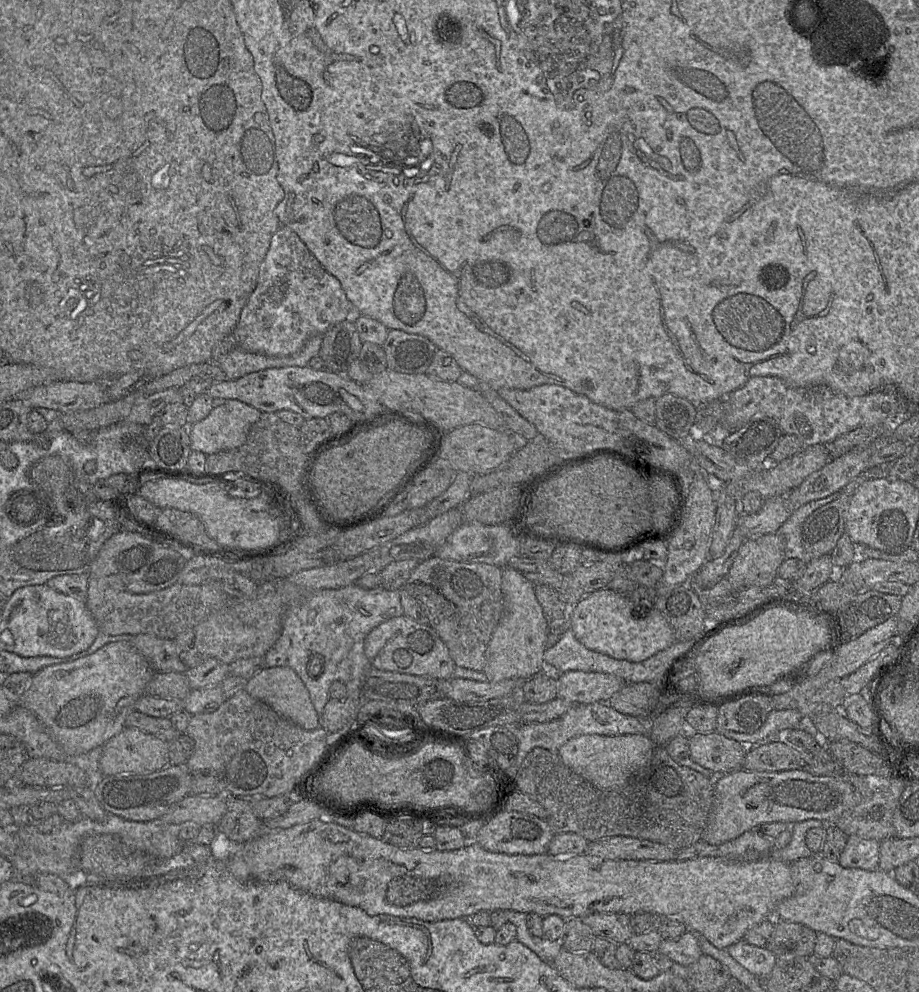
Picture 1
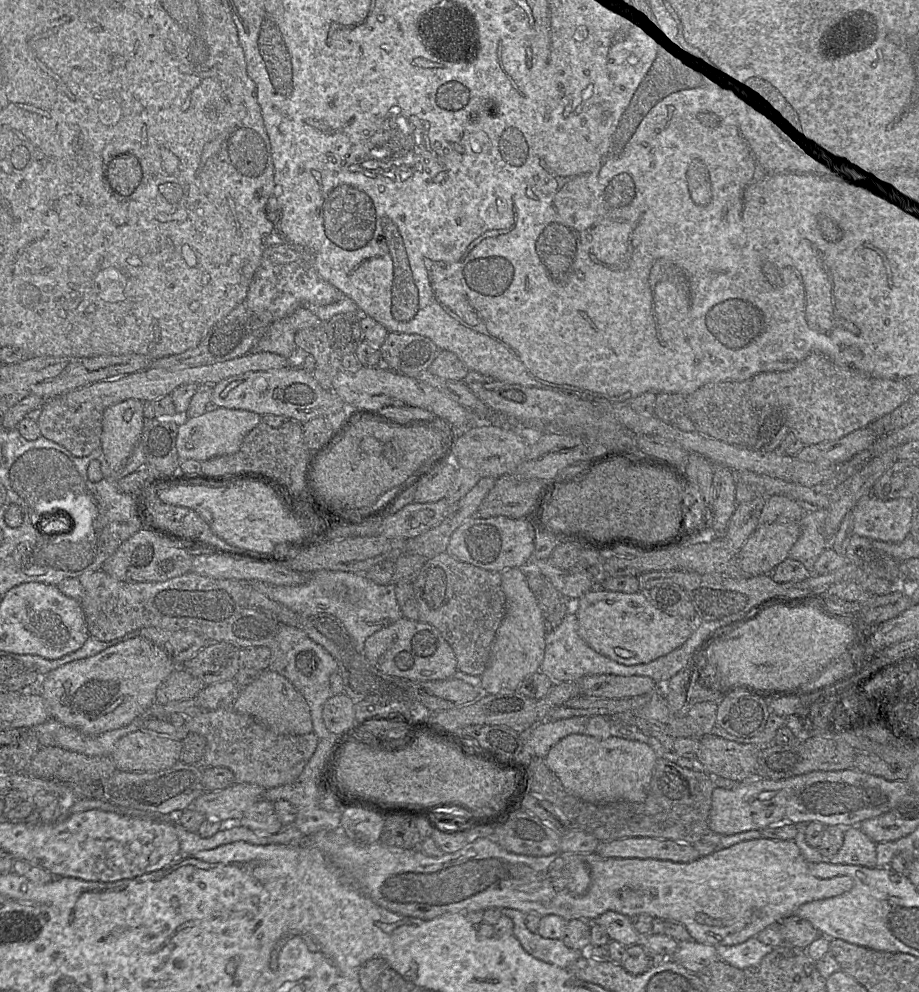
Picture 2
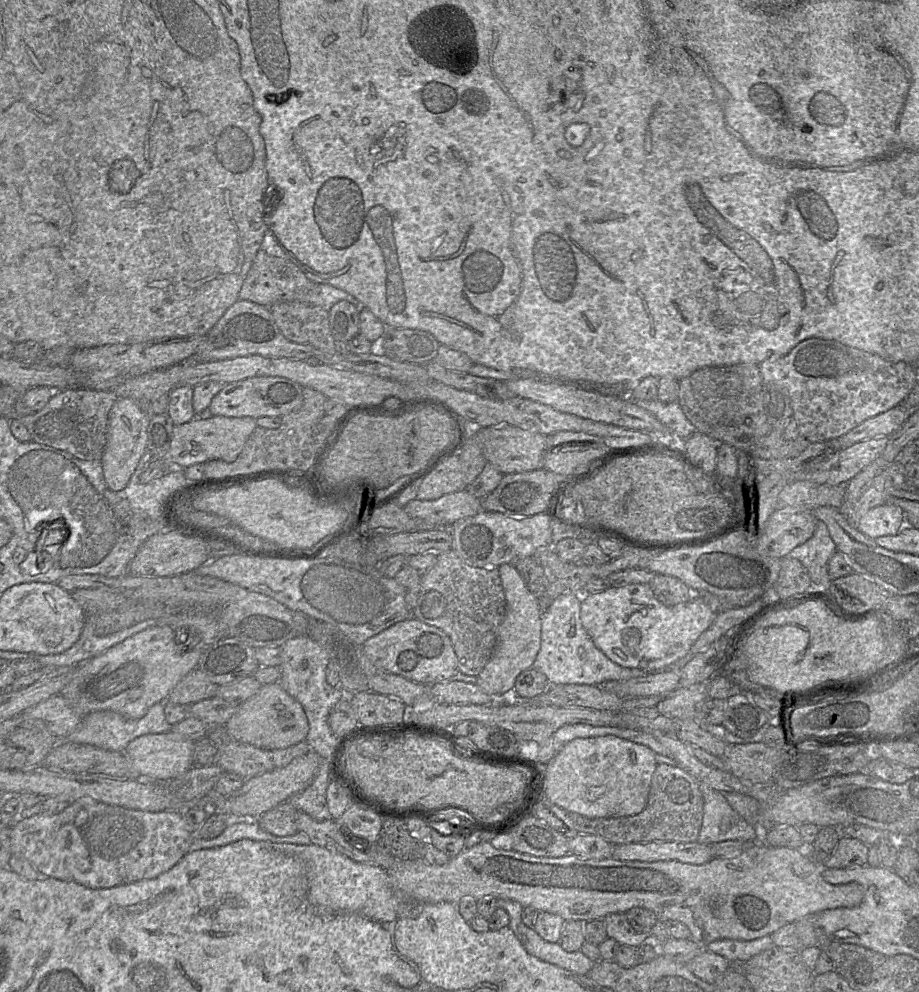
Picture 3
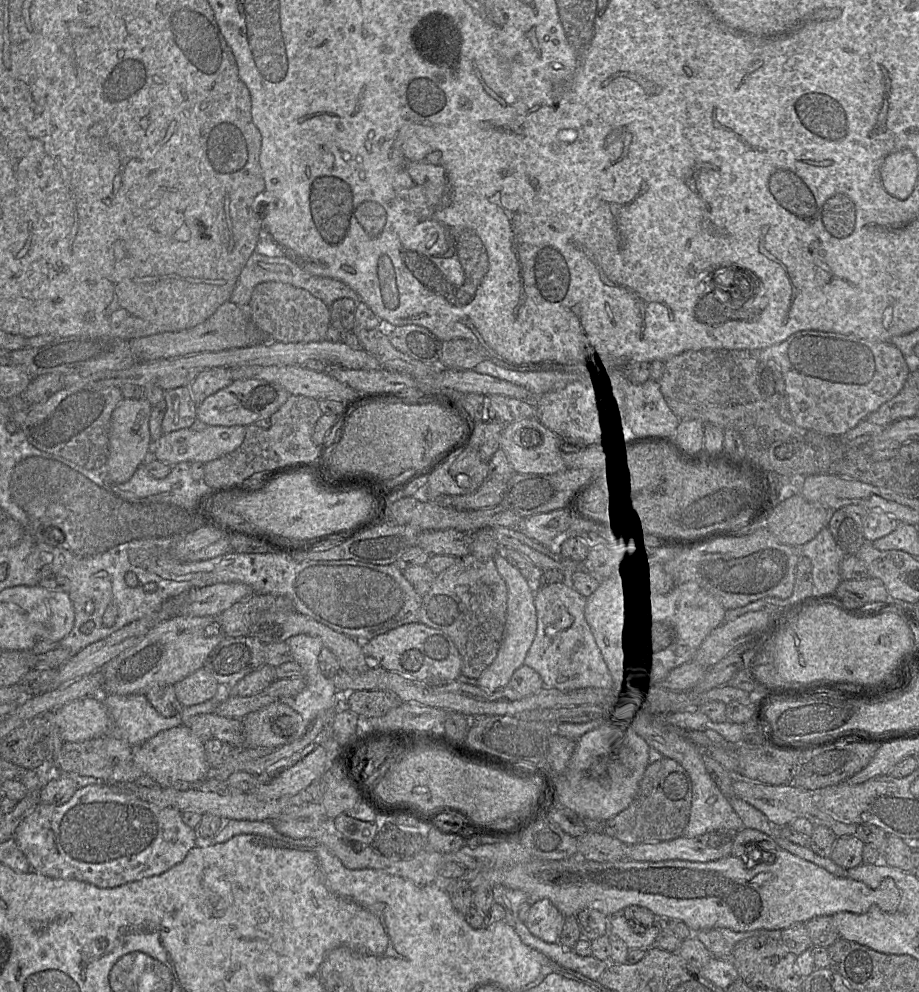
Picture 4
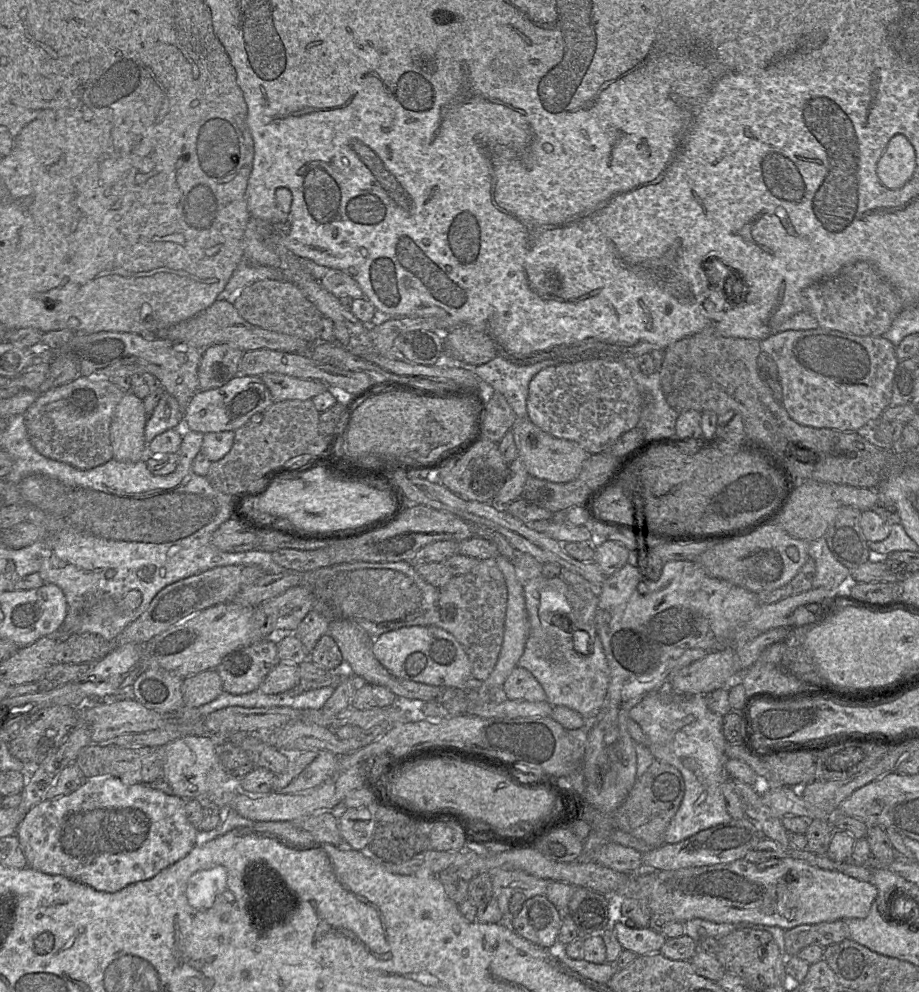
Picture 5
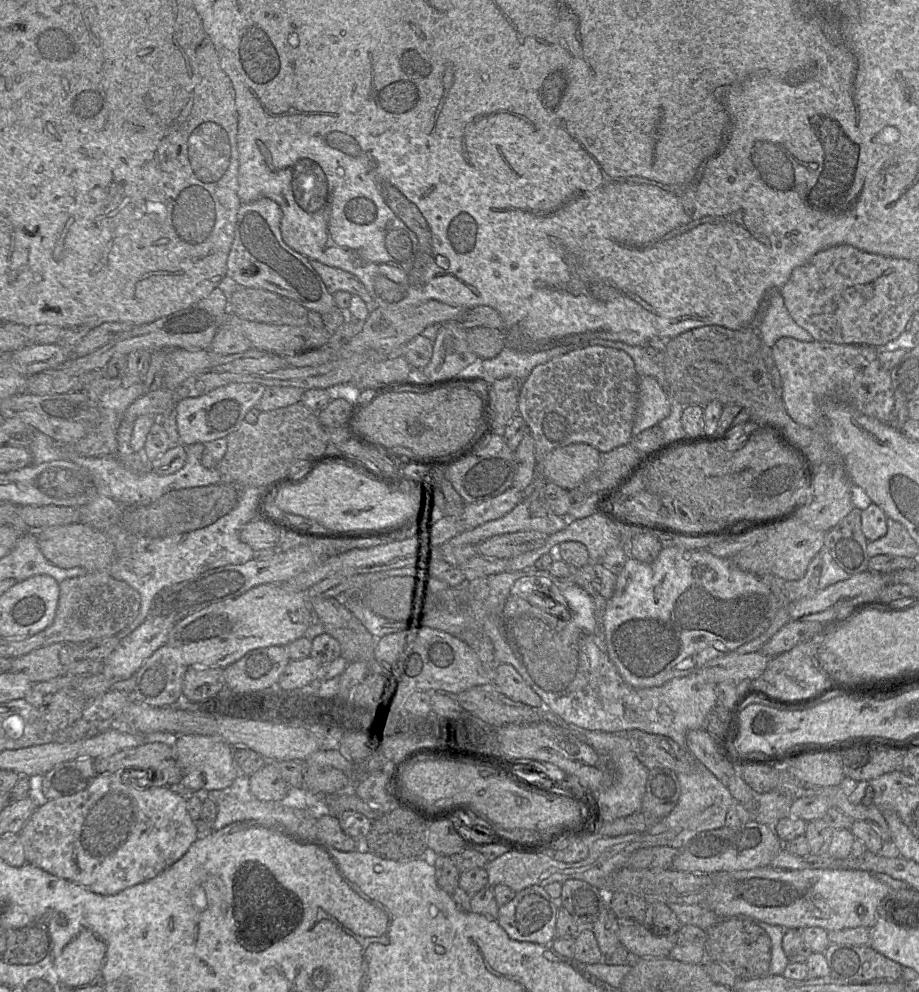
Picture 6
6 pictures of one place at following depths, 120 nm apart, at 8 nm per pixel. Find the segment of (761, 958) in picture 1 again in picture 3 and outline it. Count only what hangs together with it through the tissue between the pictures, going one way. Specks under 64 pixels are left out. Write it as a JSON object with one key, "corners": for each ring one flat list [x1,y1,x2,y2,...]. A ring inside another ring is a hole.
{"corners":[[769,935,753,940,720,939,707,944,707,950,721,955,729,962,740,960,746,962,753,956,775,946]]}

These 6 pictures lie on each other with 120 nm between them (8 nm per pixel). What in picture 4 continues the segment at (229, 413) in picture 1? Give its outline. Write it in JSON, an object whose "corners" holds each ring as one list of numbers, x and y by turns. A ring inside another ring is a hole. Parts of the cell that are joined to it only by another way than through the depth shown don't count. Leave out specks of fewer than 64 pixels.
{"corners":[[207,426,202,431,184,428,163,434,152,445,152,457,156,460,174,466,180,462,202,462,204,464,219,459,236,450,245,438,246,426]]}

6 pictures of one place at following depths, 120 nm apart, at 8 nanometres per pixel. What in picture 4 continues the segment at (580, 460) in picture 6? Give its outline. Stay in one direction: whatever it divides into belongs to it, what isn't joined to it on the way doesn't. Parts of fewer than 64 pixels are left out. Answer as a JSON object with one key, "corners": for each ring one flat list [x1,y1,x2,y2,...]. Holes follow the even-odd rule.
{"corners":[[530,417,504,425,499,448,505,452,515,473,554,474,567,469,561,456,563,443,560,436,545,427,536,417]]}

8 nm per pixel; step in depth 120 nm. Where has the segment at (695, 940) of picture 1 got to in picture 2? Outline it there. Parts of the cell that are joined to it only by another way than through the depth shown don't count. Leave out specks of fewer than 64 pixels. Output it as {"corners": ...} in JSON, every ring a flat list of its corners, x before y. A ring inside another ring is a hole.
{"corners":[[693,940,679,942,673,960,692,973,699,973,711,963,719,960,714,946,701,944]]}

